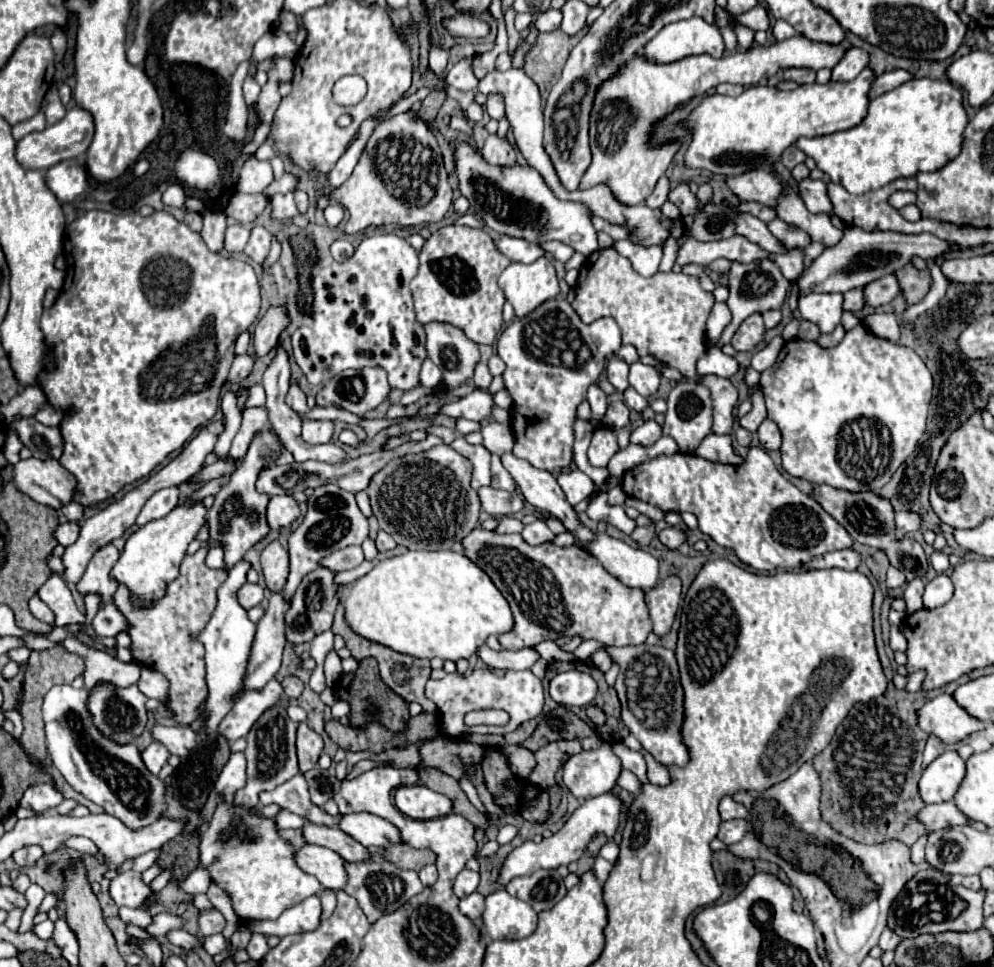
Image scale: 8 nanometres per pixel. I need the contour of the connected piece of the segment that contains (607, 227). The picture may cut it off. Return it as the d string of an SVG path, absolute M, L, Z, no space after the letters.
M592 217L592 225L600 231L606 231L614 241L620 241L620 239L630 239L630 229L622 229L620 225L612 225L600 217Z

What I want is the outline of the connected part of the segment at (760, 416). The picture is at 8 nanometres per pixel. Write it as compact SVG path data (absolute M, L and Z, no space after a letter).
M760 389L750 399L752 399L752 411L740 419L740 425L754 433L760 427L760 423L766 419L766 407L764 407L764 397Z

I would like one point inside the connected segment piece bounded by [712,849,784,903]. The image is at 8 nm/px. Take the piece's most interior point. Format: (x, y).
(732, 873)

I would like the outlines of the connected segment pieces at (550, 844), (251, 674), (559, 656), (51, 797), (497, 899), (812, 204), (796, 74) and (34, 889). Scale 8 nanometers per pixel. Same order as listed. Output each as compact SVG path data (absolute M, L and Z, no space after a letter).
M604 793L604 795L598 795L598 797L586 799L586 801L570 815L570 819L564 823L564 827L562 827L558 833L554 833L554 835L548 837L548 839L542 839L540 843L526 841L526 843L522 843L518 849L514 849L514 851L506 857L498 881L506 885L510 879L514 879L514 877L518 877L518 875L530 875L530 873L534 873L536 869L556 869L556 867L560 867L560 865L568 865L568 863L572 863L572 861L578 861L578 859L584 855L588 843L592 841L592 837L594 837L596 833L602 833L602 835L608 837L608 841L614 841L614 835L616 835L616 831L618 831L618 827L620 827L620 813L622 813L622 801L620 801L614 793Z
M282 593L270 597L270 607L266 615L258 621L256 639L250 653L250 663L244 677L244 689L262 689L280 669L282 649L284 649L284 613L288 603Z
M550 640L542 641L536 645L536 651L543 657L548 663L552 661L574 661L574 656L572 652L564 652L559 646Z
M32 785L26 789L20 807L32 809L36 813L48 813L62 803L62 793L56 791L52 785Z
M494 891L486 897L482 929L490 939L524 939L536 931L538 913L522 899L506 891Z
M810 177L798 183L798 195L802 197L806 209L810 213L832 213L832 203L826 195L826 183L814 181Z
M786 69L784 79L794 81L794 83L814 83L816 71L814 69Z
M32 883L32 885L28 887L28 891L26 891L28 907L24 909L22 925L20 925L20 929L18 929L18 931L26 931L26 929L30 929L30 927L32 927L32 919L34 919L34 915L38 913L38 909L40 909L40 905L42 905L44 897L46 897L46 891L44 891L40 885Z

